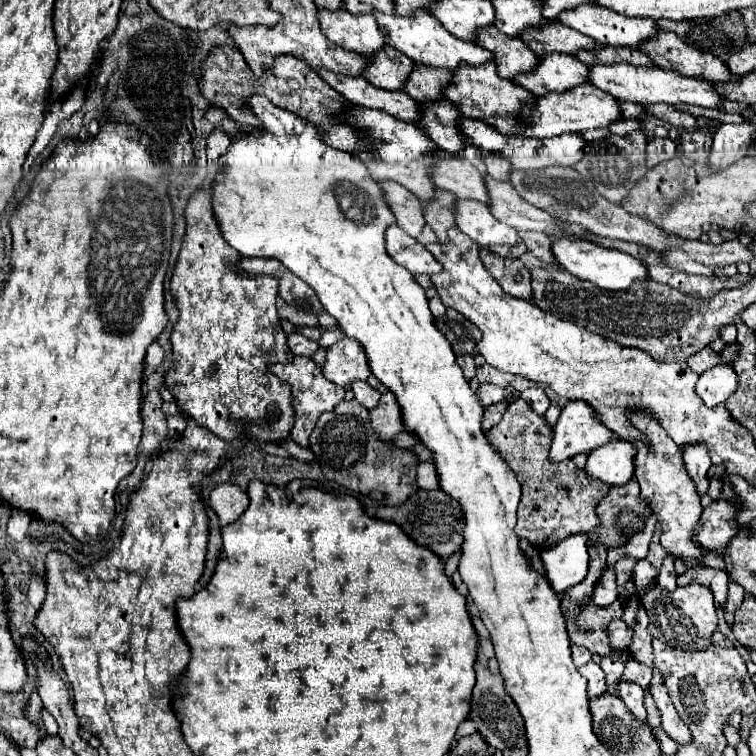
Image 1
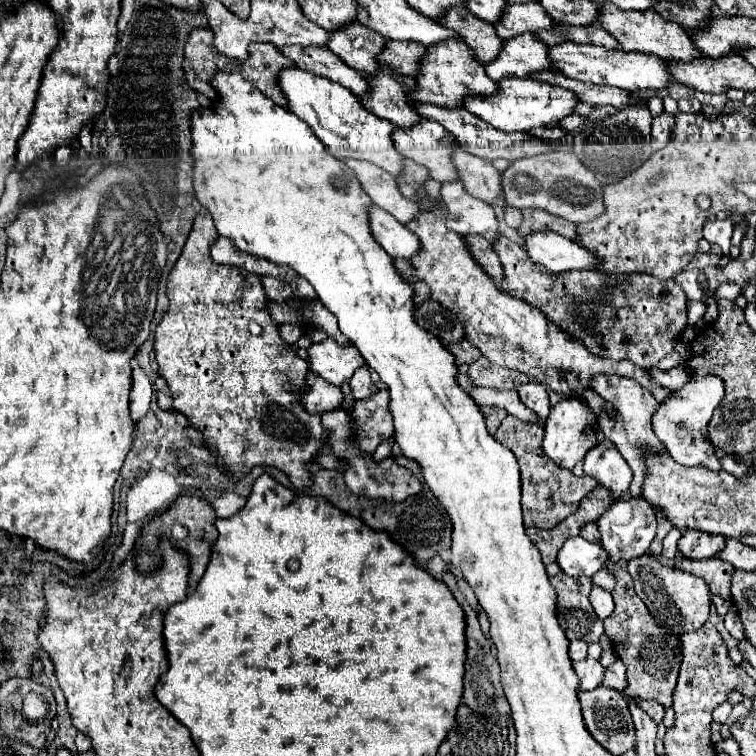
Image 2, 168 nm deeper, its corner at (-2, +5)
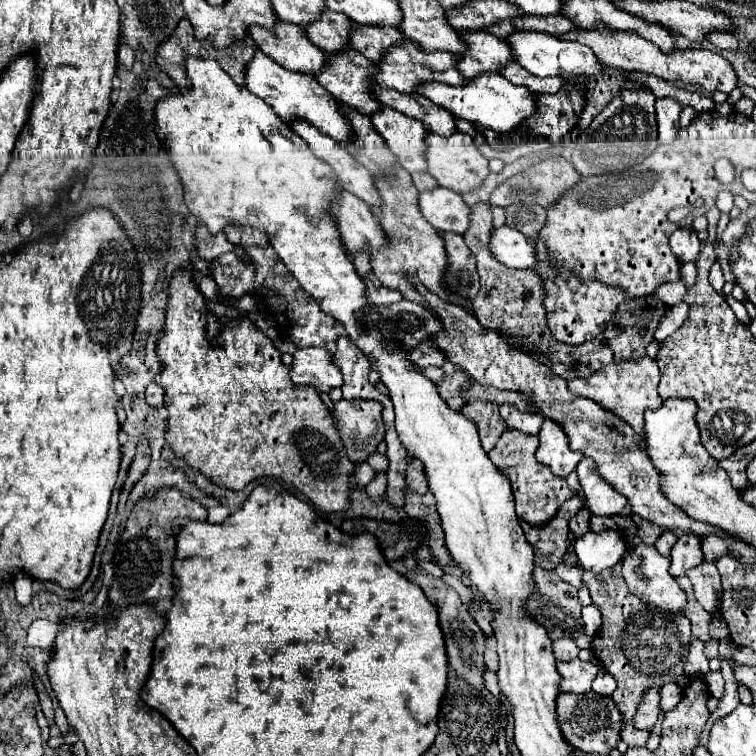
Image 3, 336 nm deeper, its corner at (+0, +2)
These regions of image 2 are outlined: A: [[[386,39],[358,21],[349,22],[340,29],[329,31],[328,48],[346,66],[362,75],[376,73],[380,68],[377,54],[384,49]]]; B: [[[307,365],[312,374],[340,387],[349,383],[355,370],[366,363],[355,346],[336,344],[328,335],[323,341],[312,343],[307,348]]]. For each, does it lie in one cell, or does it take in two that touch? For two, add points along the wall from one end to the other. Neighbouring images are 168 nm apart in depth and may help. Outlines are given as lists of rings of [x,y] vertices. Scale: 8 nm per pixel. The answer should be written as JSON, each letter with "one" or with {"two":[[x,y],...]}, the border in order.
{"A":"one","B":"one"}

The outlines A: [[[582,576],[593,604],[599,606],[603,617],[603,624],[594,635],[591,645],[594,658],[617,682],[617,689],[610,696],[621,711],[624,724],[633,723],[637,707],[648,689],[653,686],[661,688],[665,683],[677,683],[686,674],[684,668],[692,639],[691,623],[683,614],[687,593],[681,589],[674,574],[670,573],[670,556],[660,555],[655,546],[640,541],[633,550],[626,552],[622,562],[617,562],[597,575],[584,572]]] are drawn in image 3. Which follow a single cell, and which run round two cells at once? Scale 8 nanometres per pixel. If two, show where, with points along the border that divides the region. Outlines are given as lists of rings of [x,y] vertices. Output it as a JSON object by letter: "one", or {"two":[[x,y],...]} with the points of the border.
{"A":{"two":[[622,562],[622,577],[631,592],[648,604],[674,614],[682,614]]}}

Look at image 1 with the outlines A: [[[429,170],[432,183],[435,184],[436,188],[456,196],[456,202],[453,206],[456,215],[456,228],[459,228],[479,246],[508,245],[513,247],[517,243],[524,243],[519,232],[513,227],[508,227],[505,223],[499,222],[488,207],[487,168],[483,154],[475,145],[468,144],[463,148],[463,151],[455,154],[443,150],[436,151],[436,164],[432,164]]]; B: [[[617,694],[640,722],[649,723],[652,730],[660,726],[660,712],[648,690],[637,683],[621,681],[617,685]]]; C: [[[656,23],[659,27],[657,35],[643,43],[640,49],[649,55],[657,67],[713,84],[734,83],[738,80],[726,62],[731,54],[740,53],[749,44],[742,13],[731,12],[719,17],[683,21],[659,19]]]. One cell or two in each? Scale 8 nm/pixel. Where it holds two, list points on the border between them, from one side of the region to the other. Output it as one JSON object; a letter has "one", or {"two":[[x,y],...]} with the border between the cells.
{"A":{"two":[[456,198],[471,198],[487,205]]},"B":{"two":[[644,690],[643,706],[646,721]]},"C":{"two":[[659,28],[674,32],[689,45],[703,52],[709,52],[725,62]]}}

